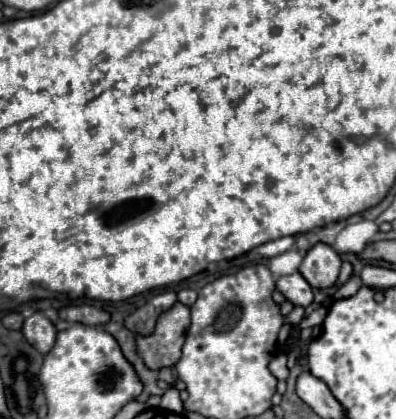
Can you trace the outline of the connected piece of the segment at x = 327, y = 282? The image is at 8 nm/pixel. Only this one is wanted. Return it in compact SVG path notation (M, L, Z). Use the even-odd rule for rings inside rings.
M315 244L303 256L299 272L313 288L329 288L337 282L341 270L341 258L329 244Z

